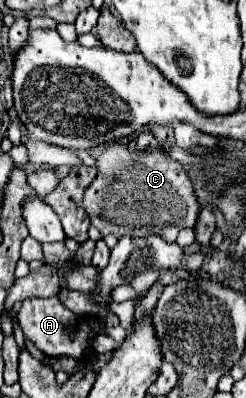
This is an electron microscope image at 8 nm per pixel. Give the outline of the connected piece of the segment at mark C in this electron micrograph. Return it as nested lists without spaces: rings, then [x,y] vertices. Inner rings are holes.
[[[113,142],[107,144],[105,150],[97,156],[97,178],[93,184],[85,190],[85,210],[97,228],[105,237],[108,234],[131,236],[131,238],[145,238],[151,234],[161,236],[165,242],[175,242],[181,228],[193,228],[197,220],[197,196],[193,192],[191,180],[185,172],[185,168],[179,162],[173,162],[167,154],[159,150],[147,150],[147,152],[131,152],[127,146]]]

